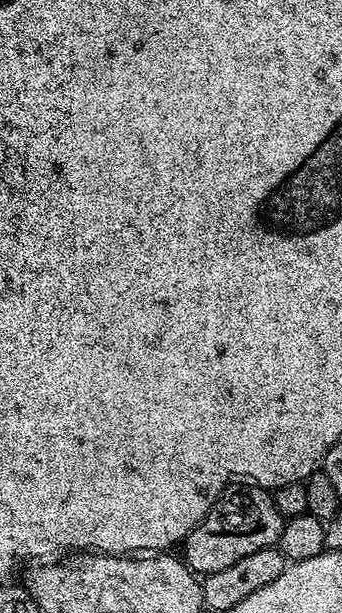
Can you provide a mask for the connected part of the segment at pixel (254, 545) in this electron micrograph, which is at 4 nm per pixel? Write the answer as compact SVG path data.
M263 488L247 489L251 490L220 497L182 543L182 557L196 575L221 572L221 568L229 568L229 564L237 564L237 560L258 550L272 549L278 543L285 519L277 512L274 497Z

